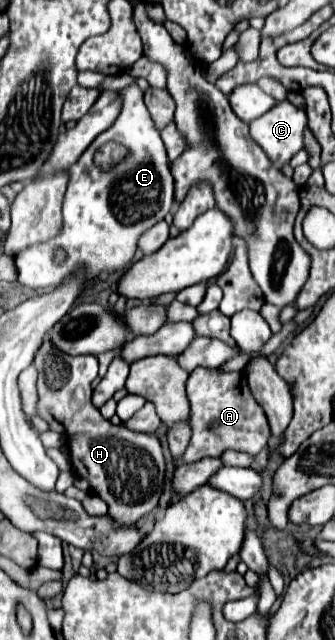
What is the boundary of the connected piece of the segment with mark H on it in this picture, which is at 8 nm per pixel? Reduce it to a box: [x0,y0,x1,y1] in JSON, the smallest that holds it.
[33,340,165,524]

